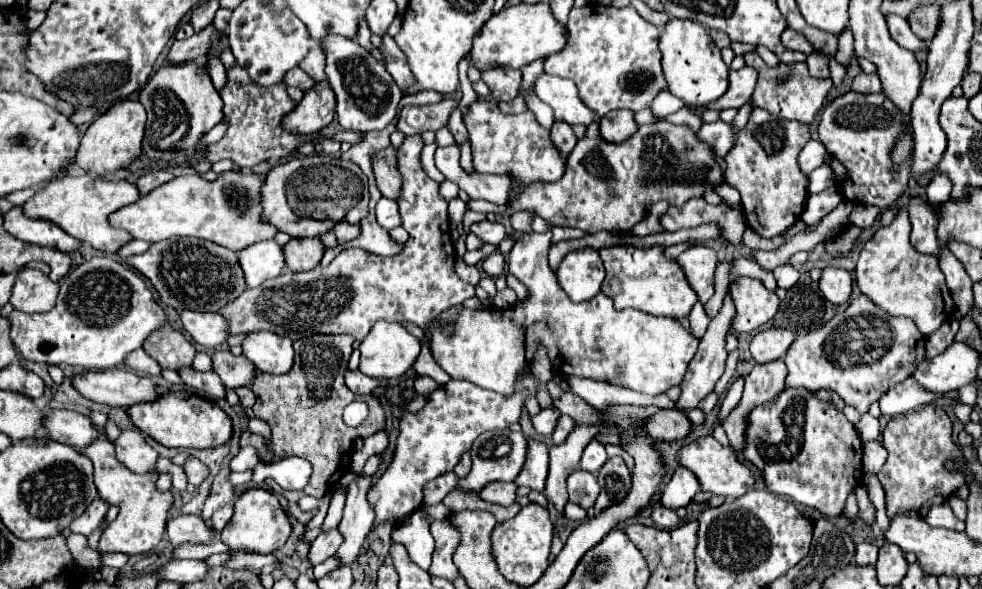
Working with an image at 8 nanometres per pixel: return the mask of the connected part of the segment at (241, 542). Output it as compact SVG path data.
M248 489L244 491L234 507L234 515L228 525L222 529L222 541L232 551L248 551L248 553L274 553L282 549L292 533L292 523L282 505L278 503L276 495L266 489Z

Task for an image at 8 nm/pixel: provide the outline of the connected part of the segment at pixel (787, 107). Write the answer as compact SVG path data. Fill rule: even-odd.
M754 51L746 53L744 59L746 59L746 65L750 65L750 67L754 67L758 71L758 85L756 85L756 89L752 93L754 105L770 111L774 117L780 117L780 119L796 119L796 121L806 123L806 125L814 121L816 113L826 103L826 95L828 95L828 91L832 87L830 79L810 77L806 63L778 63L776 67L768 67L758 57L758 53L754 53ZM782 77L788 77L788 81L778 83Z

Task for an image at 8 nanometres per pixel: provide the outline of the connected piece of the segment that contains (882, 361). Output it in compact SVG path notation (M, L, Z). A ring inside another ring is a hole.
M860 295L848 305L846 311L836 313L820 329L796 337L796 341L790 345L790 349L784 357L784 361L788 365L786 387L802 385L812 393L816 393L818 389L832 389L848 405L854 405L860 413L866 413L870 403L878 401L896 383L908 379L914 373L914 369L920 365L922 359L924 359L924 335L918 331L914 321L906 319L906 317L886 315L886 311L882 311L878 305L874 305L866 295ZM832 321L842 321L842 323L836 325ZM832 337L854 337L854 345L860 345L860 347L862 345L886 345L886 351L872 365L852 365L848 369L842 369L842 367L834 365L824 351L826 341L830 341ZM880 339L886 339L886 343Z

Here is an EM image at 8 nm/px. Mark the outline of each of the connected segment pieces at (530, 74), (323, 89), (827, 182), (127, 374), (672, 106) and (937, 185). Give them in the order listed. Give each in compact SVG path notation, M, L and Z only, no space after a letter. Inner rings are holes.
M538 59L526 67L522 67L522 87L524 89L532 89L534 79L544 71L544 59Z
M318 81L314 85L314 89L306 91L302 101L294 107L294 111L290 111L284 121L282 127L290 133L302 133L302 135L310 135L316 133L324 127L330 125L330 121L334 119L334 91L330 89L328 81Z
M820 165L808 175L808 194L818 194L835 184L835 176L828 165Z
M128 369L88 371L74 377L74 387L90 401L124 409L160 397L150 377L140 377Z
M660 91L658 97L652 101L652 111L658 117L666 117L670 113L676 113L682 107L684 107L684 103L678 101L678 97L674 97L670 91Z
M936 175L934 181L926 189L926 201L928 203L946 203L950 197L950 181L944 175Z

